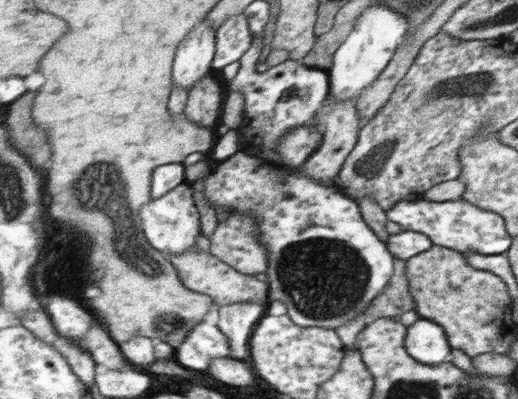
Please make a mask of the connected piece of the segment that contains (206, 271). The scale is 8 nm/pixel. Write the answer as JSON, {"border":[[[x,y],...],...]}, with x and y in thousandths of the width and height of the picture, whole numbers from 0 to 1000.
{"border":[[[371,617],[369,632],[353,637],[326,637],[338,659],[346,692],[365,727],[400,737],[419,757],[419,772],[458,762],[461,757],[500,757],[508,779],[515,769],[515,712],[512,704],[496,702],[492,689],[465,687],[442,667],[438,657],[427,657],[427,647],[407,634],[403,627],[390,627],[382,617]]]}

